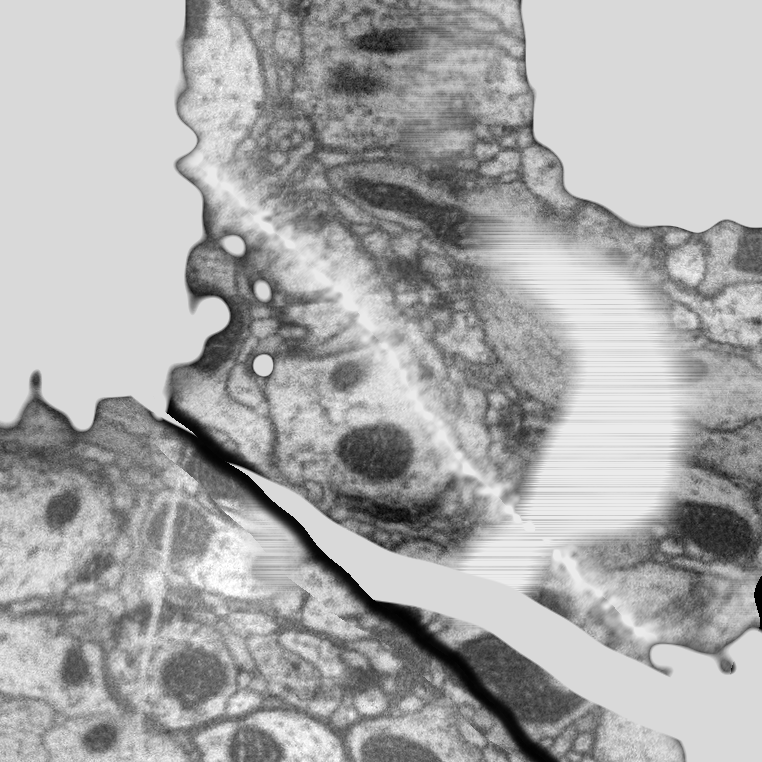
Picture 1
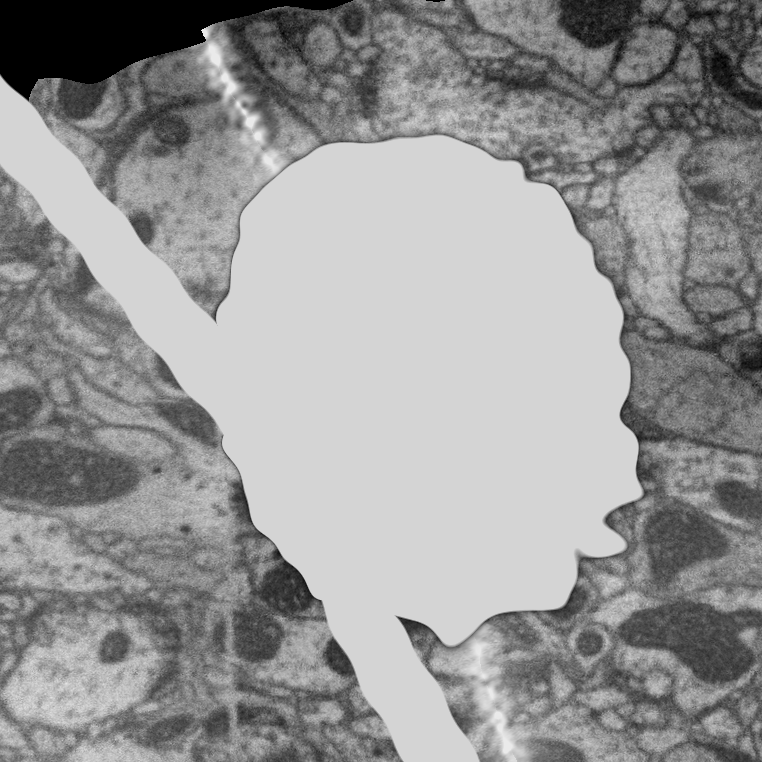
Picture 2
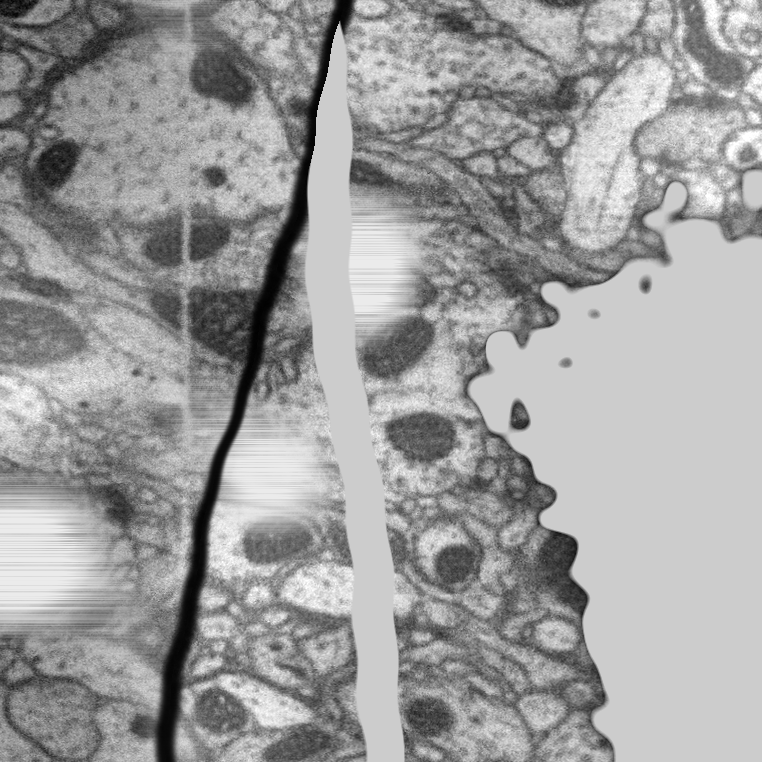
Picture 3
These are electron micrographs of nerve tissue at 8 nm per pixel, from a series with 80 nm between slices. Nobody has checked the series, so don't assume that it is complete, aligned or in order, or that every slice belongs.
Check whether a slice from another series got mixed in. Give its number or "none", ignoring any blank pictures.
none

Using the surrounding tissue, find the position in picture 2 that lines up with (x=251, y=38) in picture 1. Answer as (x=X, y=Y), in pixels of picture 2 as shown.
(x=317, y=124)

